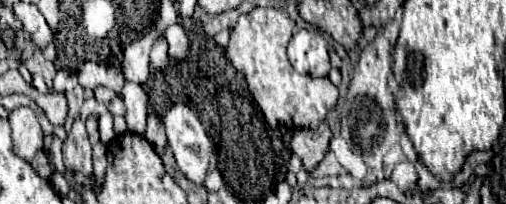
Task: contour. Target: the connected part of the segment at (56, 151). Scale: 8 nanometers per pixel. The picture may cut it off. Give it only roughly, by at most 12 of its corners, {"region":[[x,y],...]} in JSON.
{"region":[[54,137],[50,147],[50,159],[54,171],[64,175],[62,141]]}

